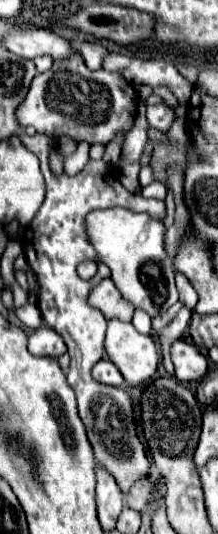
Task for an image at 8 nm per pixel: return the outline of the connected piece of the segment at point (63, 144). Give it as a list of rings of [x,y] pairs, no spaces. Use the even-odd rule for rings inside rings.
[[[37,133],[33,137],[21,135],[21,139],[25,147],[29,147],[29,151],[33,151],[39,157],[41,171],[43,171],[45,185],[47,185],[45,201],[41,209],[37,211],[37,215],[33,217],[33,223],[25,229],[23,241],[21,241],[29,267],[35,271],[39,285],[41,285],[41,295],[39,295],[37,305],[43,313],[42,326],[51,327],[64,338],[70,357],[69,373],[66,374],[67,381],[77,395],[79,417],[87,429],[87,437],[95,453],[95,463],[103,467],[105,471],[109,471],[115,477],[121,493],[127,495],[137,481],[149,479],[153,469],[151,469],[151,461],[147,459],[145,447],[141,445],[139,435],[137,435],[133,399],[129,397],[129,393],[121,387],[101,385],[91,377],[93,365],[103,357],[107,321],[97,309],[87,305],[87,293],[101,279],[110,277],[110,270],[99,261],[95,247],[89,243],[85,217],[89,215],[89,211],[95,211],[95,209],[125,207],[131,211],[147,213],[149,217],[161,221],[167,215],[165,201],[145,199],[143,195],[129,193],[121,185],[117,167],[111,167],[105,161],[89,159],[85,169],[73,177],[69,177],[67,173],[55,175],[49,167],[51,151],[59,149],[63,157],[69,157],[77,149],[77,141],[67,135],[57,139],[45,133]],[[83,261],[97,261],[97,273],[95,277],[87,281],[81,279],[77,273],[77,265]]]

